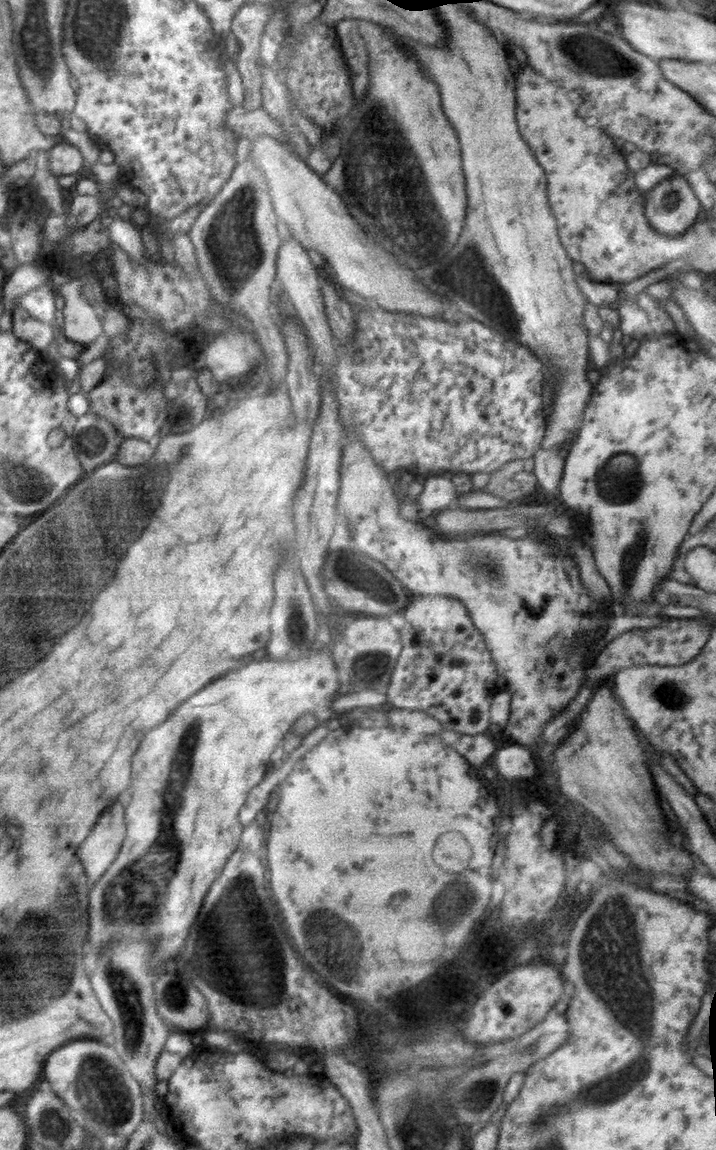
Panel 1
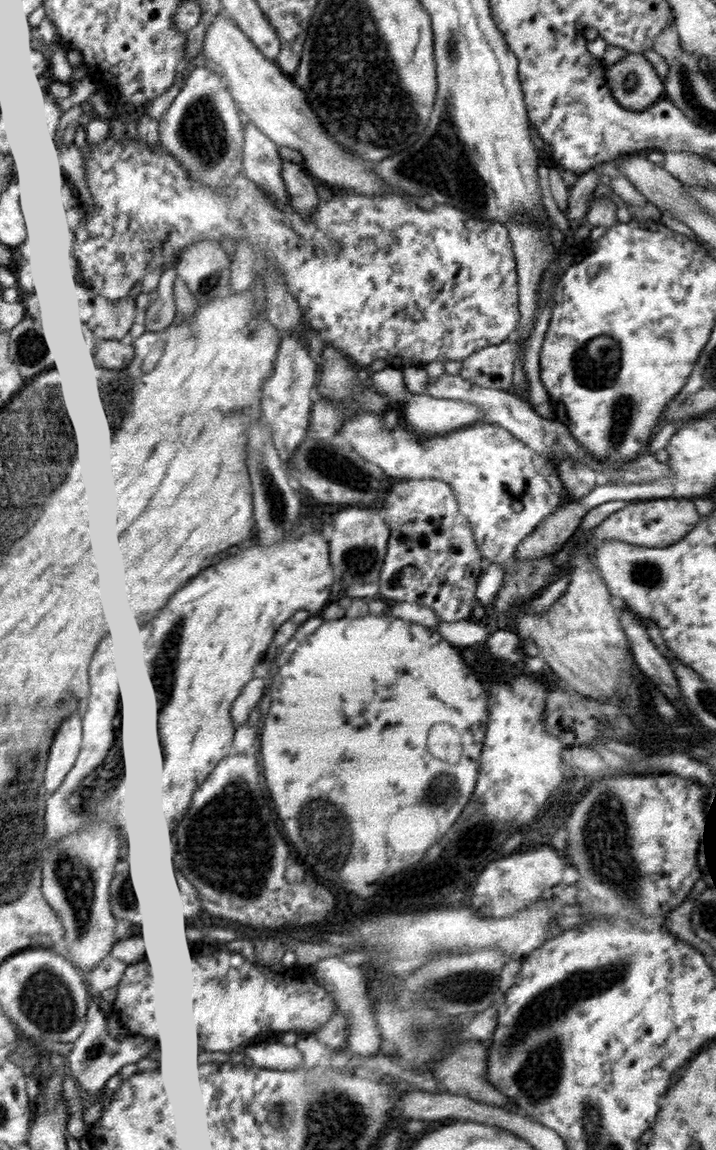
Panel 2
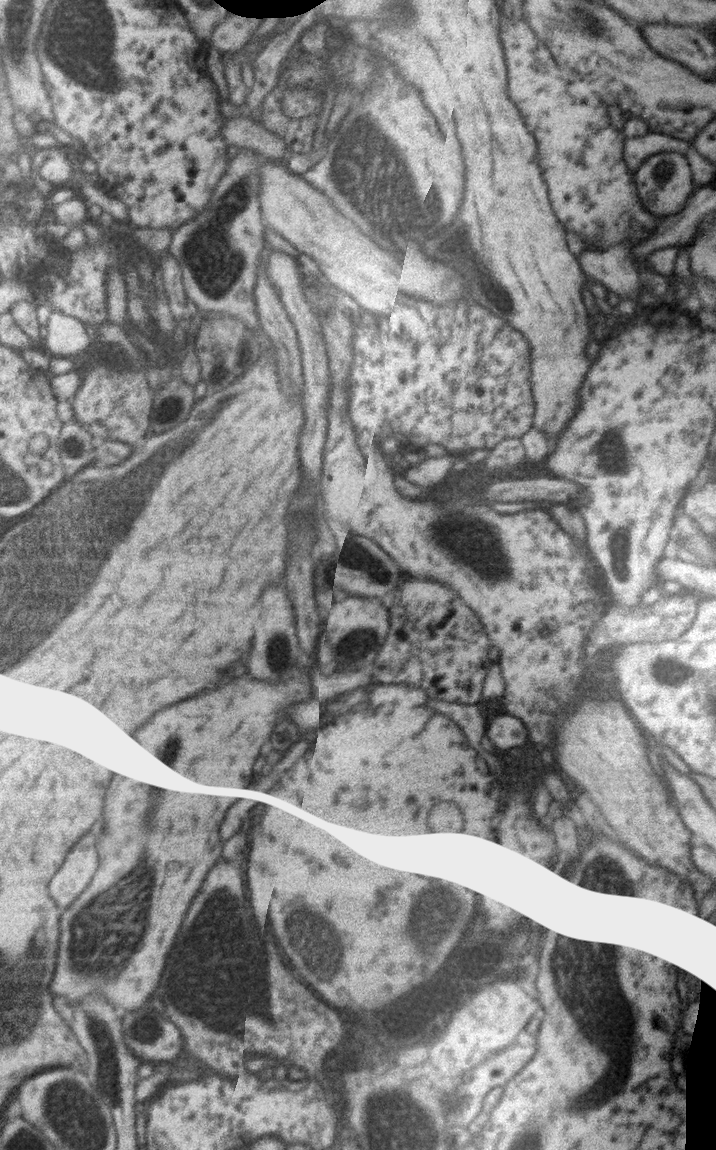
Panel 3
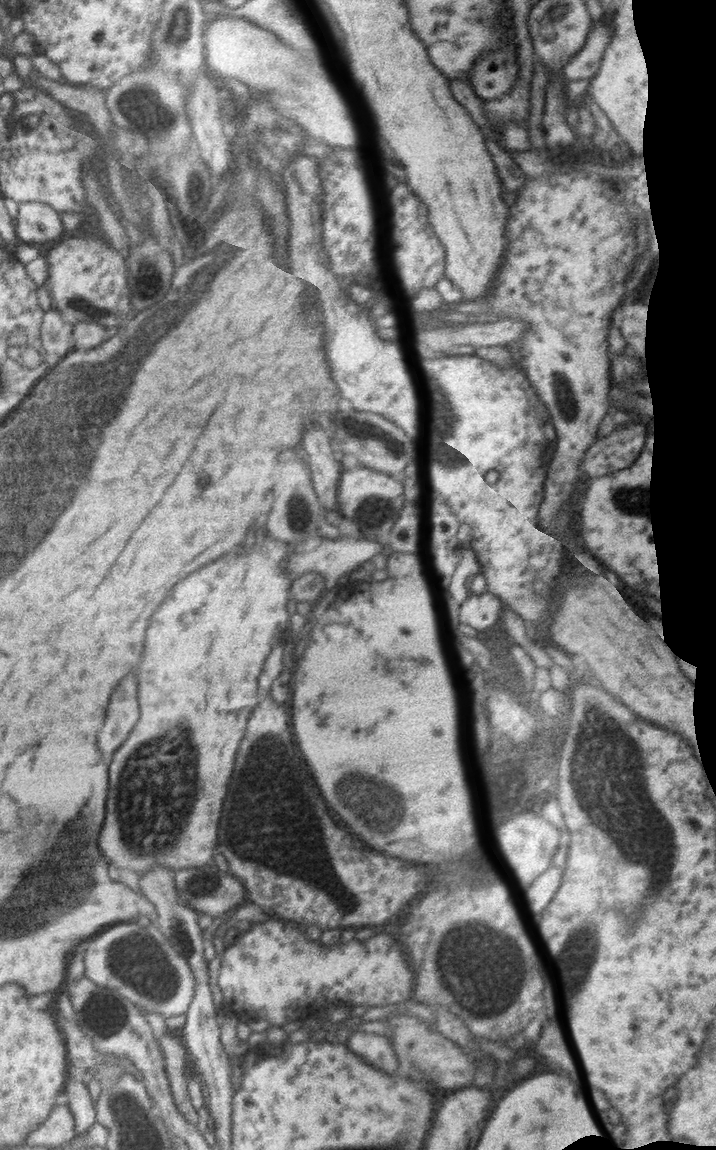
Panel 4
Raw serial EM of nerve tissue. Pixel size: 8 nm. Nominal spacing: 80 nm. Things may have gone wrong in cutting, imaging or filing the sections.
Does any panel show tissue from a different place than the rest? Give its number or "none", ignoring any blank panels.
none

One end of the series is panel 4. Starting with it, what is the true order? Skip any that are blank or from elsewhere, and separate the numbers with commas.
4, 3, 1, 2

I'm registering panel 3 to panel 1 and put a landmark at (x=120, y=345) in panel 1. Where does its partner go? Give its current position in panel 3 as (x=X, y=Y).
(x=101, y=352)

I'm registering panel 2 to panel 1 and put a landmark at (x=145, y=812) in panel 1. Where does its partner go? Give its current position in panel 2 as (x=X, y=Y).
(x=102, y=716)

